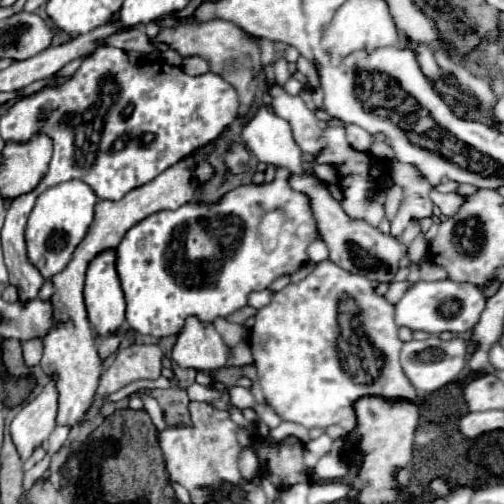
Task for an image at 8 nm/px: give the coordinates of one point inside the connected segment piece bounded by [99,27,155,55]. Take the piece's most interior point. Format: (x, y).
(135, 40)

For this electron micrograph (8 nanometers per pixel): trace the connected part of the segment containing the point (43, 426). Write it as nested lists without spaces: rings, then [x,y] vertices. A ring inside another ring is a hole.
[[[49,381],[39,391],[39,395],[17,413],[17,417],[9,427],[9,433],[13,437],[21,461],[27,461],[31,453],[49,439],[51,431],[57,427],[55,417],[57,417],[57,391],[55,383]]]

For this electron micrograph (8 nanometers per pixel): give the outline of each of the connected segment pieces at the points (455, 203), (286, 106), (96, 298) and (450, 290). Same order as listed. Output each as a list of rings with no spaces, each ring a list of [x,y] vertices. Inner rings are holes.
[[[431,191],[429,197],[431,197],[433,205],[437,205],[441,209],[441,213],[447,215],[447,217],[455,215],[459,205],[463,203],[463,197],[457,195],[457,193],[437,193],[437,191]]]
[[[277,83],[269,85],[267,93],[271,95],[273,113],[291,125],[293,139],[301,147],[301,151],[311,153],[311,155],[319,155],[321,147],[317,147],[317,139],[321,137],[321,127],[319,127],[319,121],[313,115],[313,111],[307,109],[305,101],[299,95],[291,97]]]
[[[103,251],[99,253],[87,269],[87,279],[85,279],[85,307],[87,307],[87,315],[89,315],[89,323],[95,329],[97,337],[105,339],[113,333],[117,333],[125,321],[125,299],[123,299],[123,291],[121,291],[121,283],[115,271],[115,251]]]
[[[451,279],[433,281],[433,283],[419,281],[395,305],[395,323],[399,327],[405,325],[413,331],[425,331],[431,335],[439,335],[443,331],[463,333],[463,331],[471,331],[477,325],[477,319],[481,317],[485,303],[487,299],[483,291],[479,287],[473,287],[473,283],[457,283]]]

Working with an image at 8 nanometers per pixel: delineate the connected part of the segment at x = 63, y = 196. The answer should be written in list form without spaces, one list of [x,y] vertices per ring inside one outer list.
[[[71,179],[55,187],[49,187],[37,197],[35,207],[27,221],[25,241],[29,261],[41,271],[45,279],[51,279],[55,273],[63,271],[63,267],[69,263],[75,247],[81,243],[93,221],[93,207],[97,201],[99,199],[93,193],[93,189],[79,179]]]

